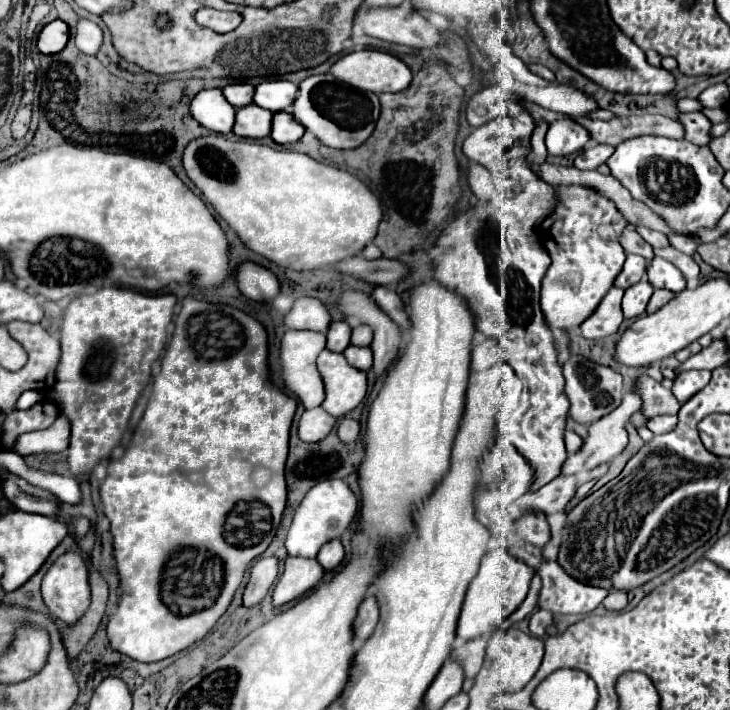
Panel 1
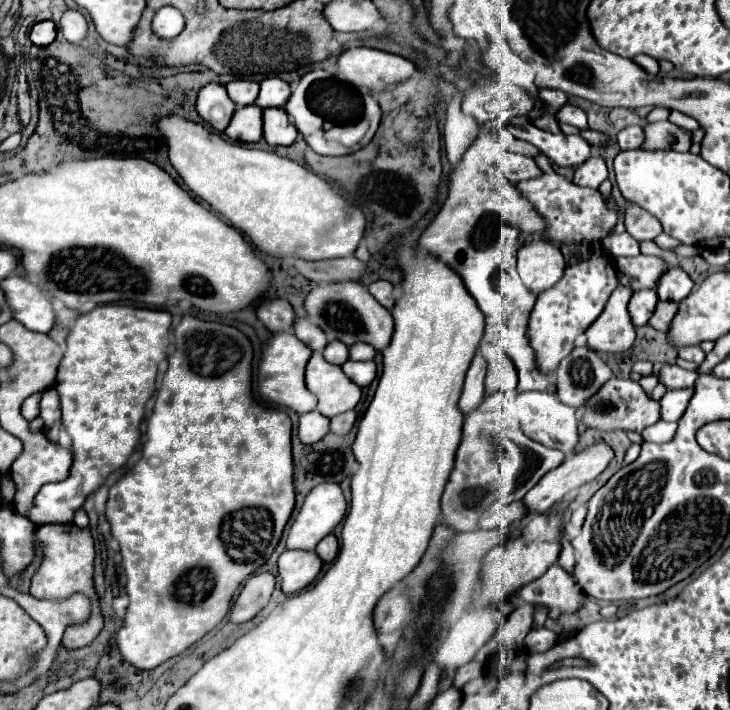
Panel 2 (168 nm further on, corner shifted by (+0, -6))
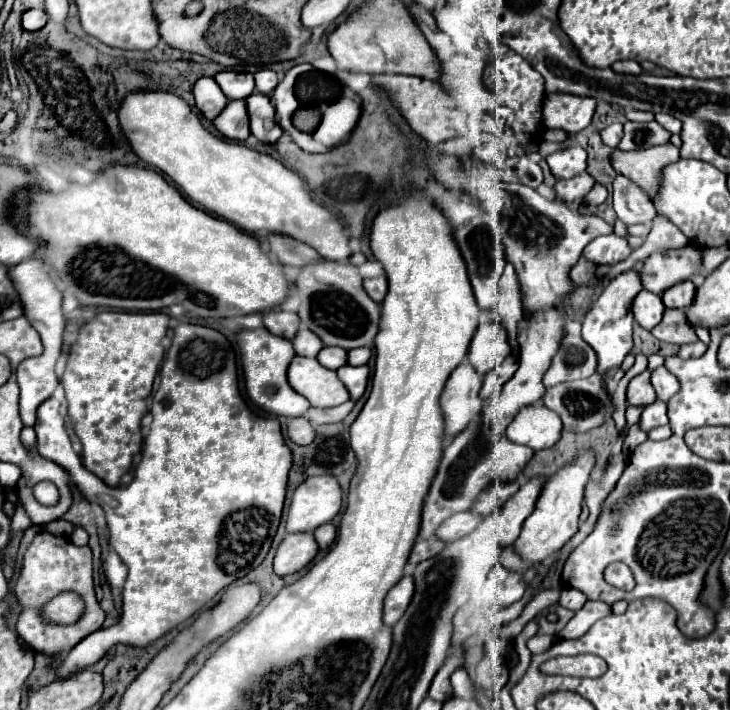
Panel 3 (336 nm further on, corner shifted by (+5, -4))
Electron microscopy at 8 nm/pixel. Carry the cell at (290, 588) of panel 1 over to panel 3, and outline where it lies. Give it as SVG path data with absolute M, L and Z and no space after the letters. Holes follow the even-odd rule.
M290 534L282 540L274 558L274 572L288 576L306 568L318 552L318 544L312 534Z

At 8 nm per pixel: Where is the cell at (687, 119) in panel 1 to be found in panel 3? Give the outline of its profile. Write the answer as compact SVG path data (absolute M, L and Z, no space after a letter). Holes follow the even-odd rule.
M656 120L652 122L626 122L624 124L624 138L618 144L620 150L630 152L638 148L652 148L670 142L670 132L660 126Z

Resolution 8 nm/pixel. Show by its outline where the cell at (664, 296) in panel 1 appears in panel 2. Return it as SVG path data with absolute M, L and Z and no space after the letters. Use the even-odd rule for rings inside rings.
M659 302L649 324L659 332L669 332L675 312L677 312L677 302Z

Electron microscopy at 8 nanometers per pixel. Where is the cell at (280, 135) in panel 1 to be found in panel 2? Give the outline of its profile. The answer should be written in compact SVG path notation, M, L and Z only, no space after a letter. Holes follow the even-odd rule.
M283 108L263 110L263 138L269 146L291 146L297 138L297 128L289 122Z

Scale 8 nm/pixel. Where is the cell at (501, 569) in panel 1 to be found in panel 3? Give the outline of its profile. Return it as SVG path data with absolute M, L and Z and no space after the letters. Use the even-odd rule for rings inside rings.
M582 452L572 464L568 464L564 470L548 478L546 488L542 490L534 512L530 514L530 518L526 518L522 532L514 542L514 550L524 562L530 562L534 566L546 562L556 552L560 552L560 548L578 532L578 516L582 510L582 496L584 496L582 492L590 478L592 466L594 466L594 454Z

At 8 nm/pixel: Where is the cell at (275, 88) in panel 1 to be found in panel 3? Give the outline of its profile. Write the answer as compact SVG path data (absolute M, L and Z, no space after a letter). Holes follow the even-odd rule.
M260 70L254 74L254 78L256 78L256 92L260 92L264 96L270 96L280 82L278 74L272 70Z

